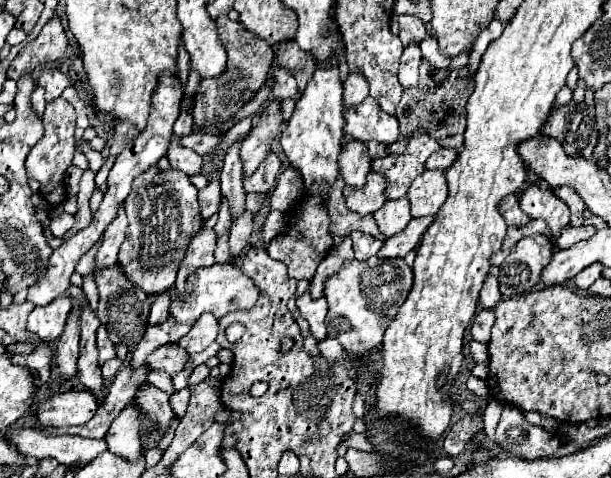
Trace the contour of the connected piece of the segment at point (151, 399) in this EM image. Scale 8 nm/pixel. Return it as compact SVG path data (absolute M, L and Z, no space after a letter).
M144 382L142 386L138 386L136 394L134 394L134 402L146 410L146 420L156 424L158 432L166 432L174 420L174 412L170 408L170 396L166 392L162 392L160 388L152 386L150 382Z

